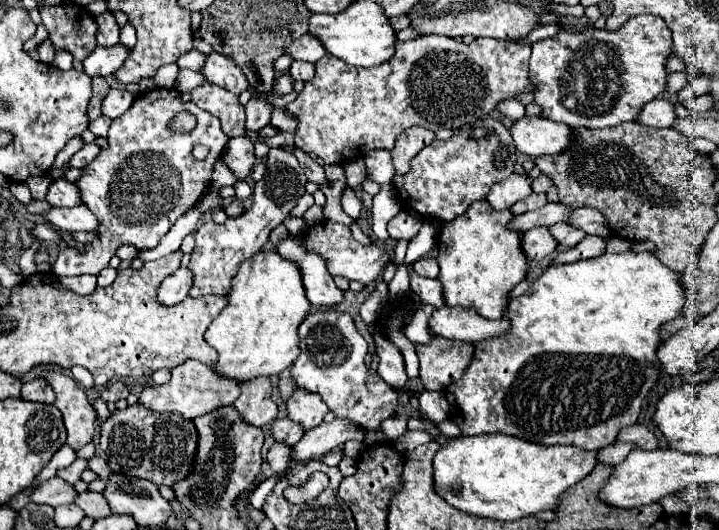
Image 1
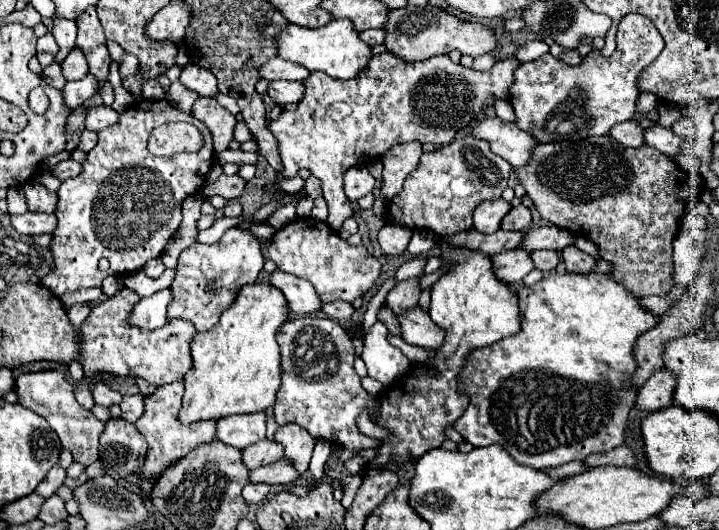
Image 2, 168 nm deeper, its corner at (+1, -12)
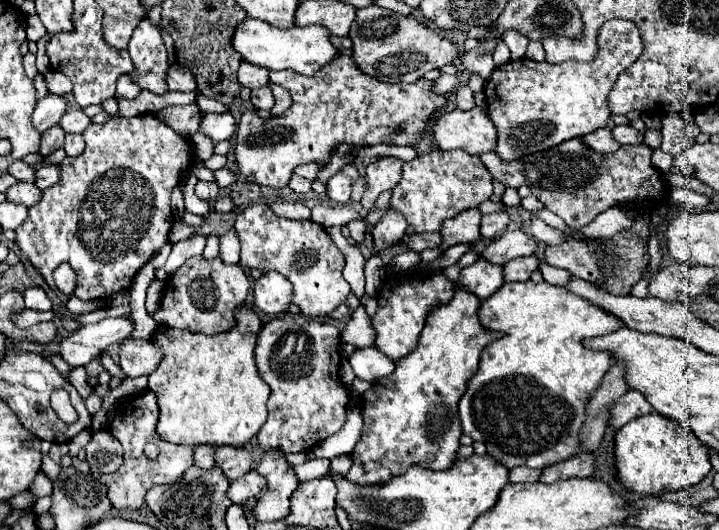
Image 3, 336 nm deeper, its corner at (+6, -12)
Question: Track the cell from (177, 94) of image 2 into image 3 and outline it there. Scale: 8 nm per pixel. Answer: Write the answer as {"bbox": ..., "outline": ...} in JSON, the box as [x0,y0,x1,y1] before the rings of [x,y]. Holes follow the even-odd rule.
{"bbox":[128,18,168,96],"outline":[[[144,18],[132,38],[128,52],[132,56],[132,62],[136,70],[130,74],[134,82],[138,82],[144,90],[150,90],[158,96],[168,94],[168,86],[164,84],[164,76],[168,72],[168,60],[166,60],[166,46],[162,40],[160,28]]]}

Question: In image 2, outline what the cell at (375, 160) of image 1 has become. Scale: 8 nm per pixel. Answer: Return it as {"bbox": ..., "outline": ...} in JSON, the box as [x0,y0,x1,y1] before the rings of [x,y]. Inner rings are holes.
{"bbox":[343,166,375,200],"outline":[[[353,166],[343,176],[343,188],[349,200],[359,200],[361,196],[373,192],[373,186],[375,186],[375,178],[369,174],[365,166]]]}

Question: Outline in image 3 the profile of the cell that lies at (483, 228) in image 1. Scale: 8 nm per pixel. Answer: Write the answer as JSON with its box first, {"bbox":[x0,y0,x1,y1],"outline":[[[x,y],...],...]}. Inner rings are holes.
{"bbox":[346,284,502,484],"outline":[[[456,284],[454,296],[448,304],[434,304],[430,308],[416,350],[396,360],[396,370],[390,376],[384,376],[382,380],[374,382],[372,390],[362,396],[364,430],[360,442],[350,454],[352,468],[346,474],[348,480],[358,484],[382,484],[394,476],[404,474],[410,464],[424,464],[426,468],[436,470],[450,468],[450,464],[456,460],[456,450],[460,446],[458,438],[462,436],[458,420],[458,400],[468,388],[466,382],[478,370],[482,348],[502,336],[500,332],[484,330],[478,316],[480,304],[482,300],[474,292],[468,292],[468,288]]]}

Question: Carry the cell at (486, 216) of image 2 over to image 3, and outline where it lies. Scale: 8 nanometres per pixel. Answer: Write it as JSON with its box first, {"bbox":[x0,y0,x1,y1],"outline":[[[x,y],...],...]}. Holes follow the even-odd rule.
{"bbox":[440,208,482,248],"outline":[[[478,208],[464,210],[458,216],[444,220],[442,230],[440,230],[442,248],[480,240],[480,220],[482,220],[482,212]]]}

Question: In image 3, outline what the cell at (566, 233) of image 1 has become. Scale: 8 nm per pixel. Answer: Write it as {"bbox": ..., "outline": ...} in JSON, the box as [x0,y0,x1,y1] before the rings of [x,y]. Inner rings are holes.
{"bbox":[504,256,538,282],"outline":[[[522,256],[516,260],[510,260],[504,264],[504,278],[506,282],[524,282],[530,278],[534,270],[538,270],[538,258],[536,256]]]}

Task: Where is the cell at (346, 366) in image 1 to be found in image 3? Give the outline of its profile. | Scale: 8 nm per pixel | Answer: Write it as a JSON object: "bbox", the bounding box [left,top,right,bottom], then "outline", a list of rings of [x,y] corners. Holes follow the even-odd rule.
{"bbox":[254,316,350,454],"outline":[[[284,316],[284,318],[274,318],[268,324],[264,324],[264,328],[258,334],[258,344],[254,352],[258,372],[272,390],[266,404],[268,420],[258,432],[262,450],[282,448],[286,454],[308,452],[318,442],[336,434],[344,426],[350,392],[338,376],[340,342],[342,342],[342,332],[336,326],[328,322],[320,322],[320,320],[308,320],[304,316]]]}

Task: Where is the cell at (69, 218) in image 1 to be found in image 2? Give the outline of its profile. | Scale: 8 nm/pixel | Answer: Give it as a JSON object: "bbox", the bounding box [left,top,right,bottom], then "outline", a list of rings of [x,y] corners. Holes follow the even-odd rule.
{"bbox":[11,212,55,234],"outline":[[[25,212],[25,214],[13,214],[11,216],[11,226],[23,234],[51,234],[55,228],[55,216],[45,214],[45,212]]]}

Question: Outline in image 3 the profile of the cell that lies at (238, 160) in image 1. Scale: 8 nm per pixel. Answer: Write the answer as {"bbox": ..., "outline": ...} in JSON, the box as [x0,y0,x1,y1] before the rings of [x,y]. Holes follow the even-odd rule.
{"bbox":[196,182,220,202],"outline":[[[198,182],[196,184],[196,196],[202,198],[202,200],[210,200],[214,202],[220,194],[220,186],[218,182]]]}

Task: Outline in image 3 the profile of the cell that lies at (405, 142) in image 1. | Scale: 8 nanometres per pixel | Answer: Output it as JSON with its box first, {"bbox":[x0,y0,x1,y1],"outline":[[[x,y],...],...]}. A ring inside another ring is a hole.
{"bbox":[360,156,404,210],"outline":[[[394,156],[378,158],[372,164],[368,164],[366,182],[368,182],[370,188],[364,192],[364,198],[360,202],[364,206],[364,210],[372,210],[378,196],[386,190],[392,190],[400,182],[402,164],[404,164],[404,160],[394,158]]]}

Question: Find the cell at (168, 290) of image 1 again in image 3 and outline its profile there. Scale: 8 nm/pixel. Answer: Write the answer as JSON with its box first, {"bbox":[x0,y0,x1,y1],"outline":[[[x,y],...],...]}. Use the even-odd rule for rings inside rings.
{"bbox":[60,314,134,366],"outline":[[[130,314],[118,318],[104,318],[98,324],[82,326],[74,334],[62,340],[60,354],[70,366],[86,366],[92,358],[114,342],[126,340],[134,332],[134,322]]]}

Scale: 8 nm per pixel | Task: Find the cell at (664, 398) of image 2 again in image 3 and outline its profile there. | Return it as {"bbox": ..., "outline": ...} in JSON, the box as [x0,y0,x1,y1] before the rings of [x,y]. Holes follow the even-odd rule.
{"bbox":[610,392,652,428],"outline":[[[628,392],[620,400],[616,400],[616,404],[612,406],[610,424],[614,428],[620,428],[620,426],[628,424],[630,420],[650,414],[650,412],[652,412],[652,404],[648,404],[648,400],[644,400],[644,396],[640,396],[640,392]]]}

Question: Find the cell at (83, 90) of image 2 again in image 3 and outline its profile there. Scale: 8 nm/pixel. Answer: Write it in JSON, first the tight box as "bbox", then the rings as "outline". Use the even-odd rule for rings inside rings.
{"bbox":[32,94,68,132],"outline":[[[46,94],[34,114],[32,114],[32,124],[40,130],[40,132],[46,132],[52,124],[56,124],[60,120],[60,116],[64,116],[64,112],[68,110],[68,100],[66,96],[60,96],[60,94]]]}

